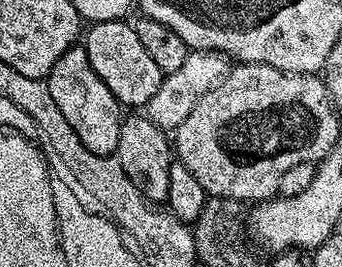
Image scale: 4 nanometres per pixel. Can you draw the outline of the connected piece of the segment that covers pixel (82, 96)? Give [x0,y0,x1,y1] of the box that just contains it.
[45,45,121,156]

